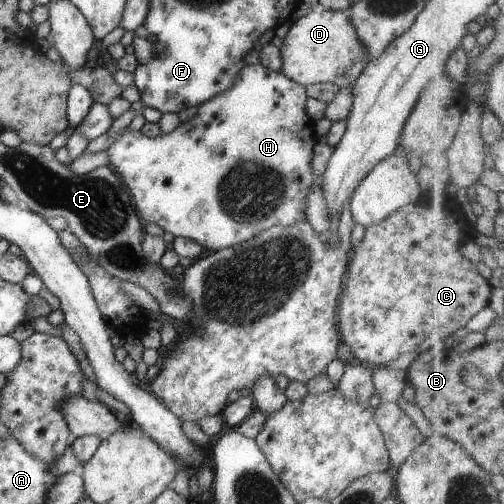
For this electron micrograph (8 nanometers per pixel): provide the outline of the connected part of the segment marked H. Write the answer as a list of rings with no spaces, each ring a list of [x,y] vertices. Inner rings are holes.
[[[259,63],[253,65],[245,65],[239,74],[233,80],[233,86],[227,88],[225,92],[213,96],[209,100],[202,102],[197,108],[196,113],[188,120],[179,124],[168,132],[161,133],[156,137],[149,138],[143,136],[139,131],[123,132],[107,150],[107,158],[109,158],[109,166],[120,176],[122,183],[130,194],[134,209],[139,216],[143,218],[143,223],[151,222],[157,224],[159,228],[170,232],[174,237],[181,236],[183,238],[194,240],[208,250],[221,250],[240,242],[245,242],[249,236],[257,234],[262,230],[266,230],[270,226],[291,226],[299,220],[305,220],[305,202],[306,196],[311,185],[313,185],[313,174],[311,170],[311,156],[313,156],[313,144],[316,135],[313,133],[312,122],[305,115],[305,100],[308,96],[306,90],[301,84],[289,80],[287,76],[283,76],[278,72],[271,72],[263,68]]]

